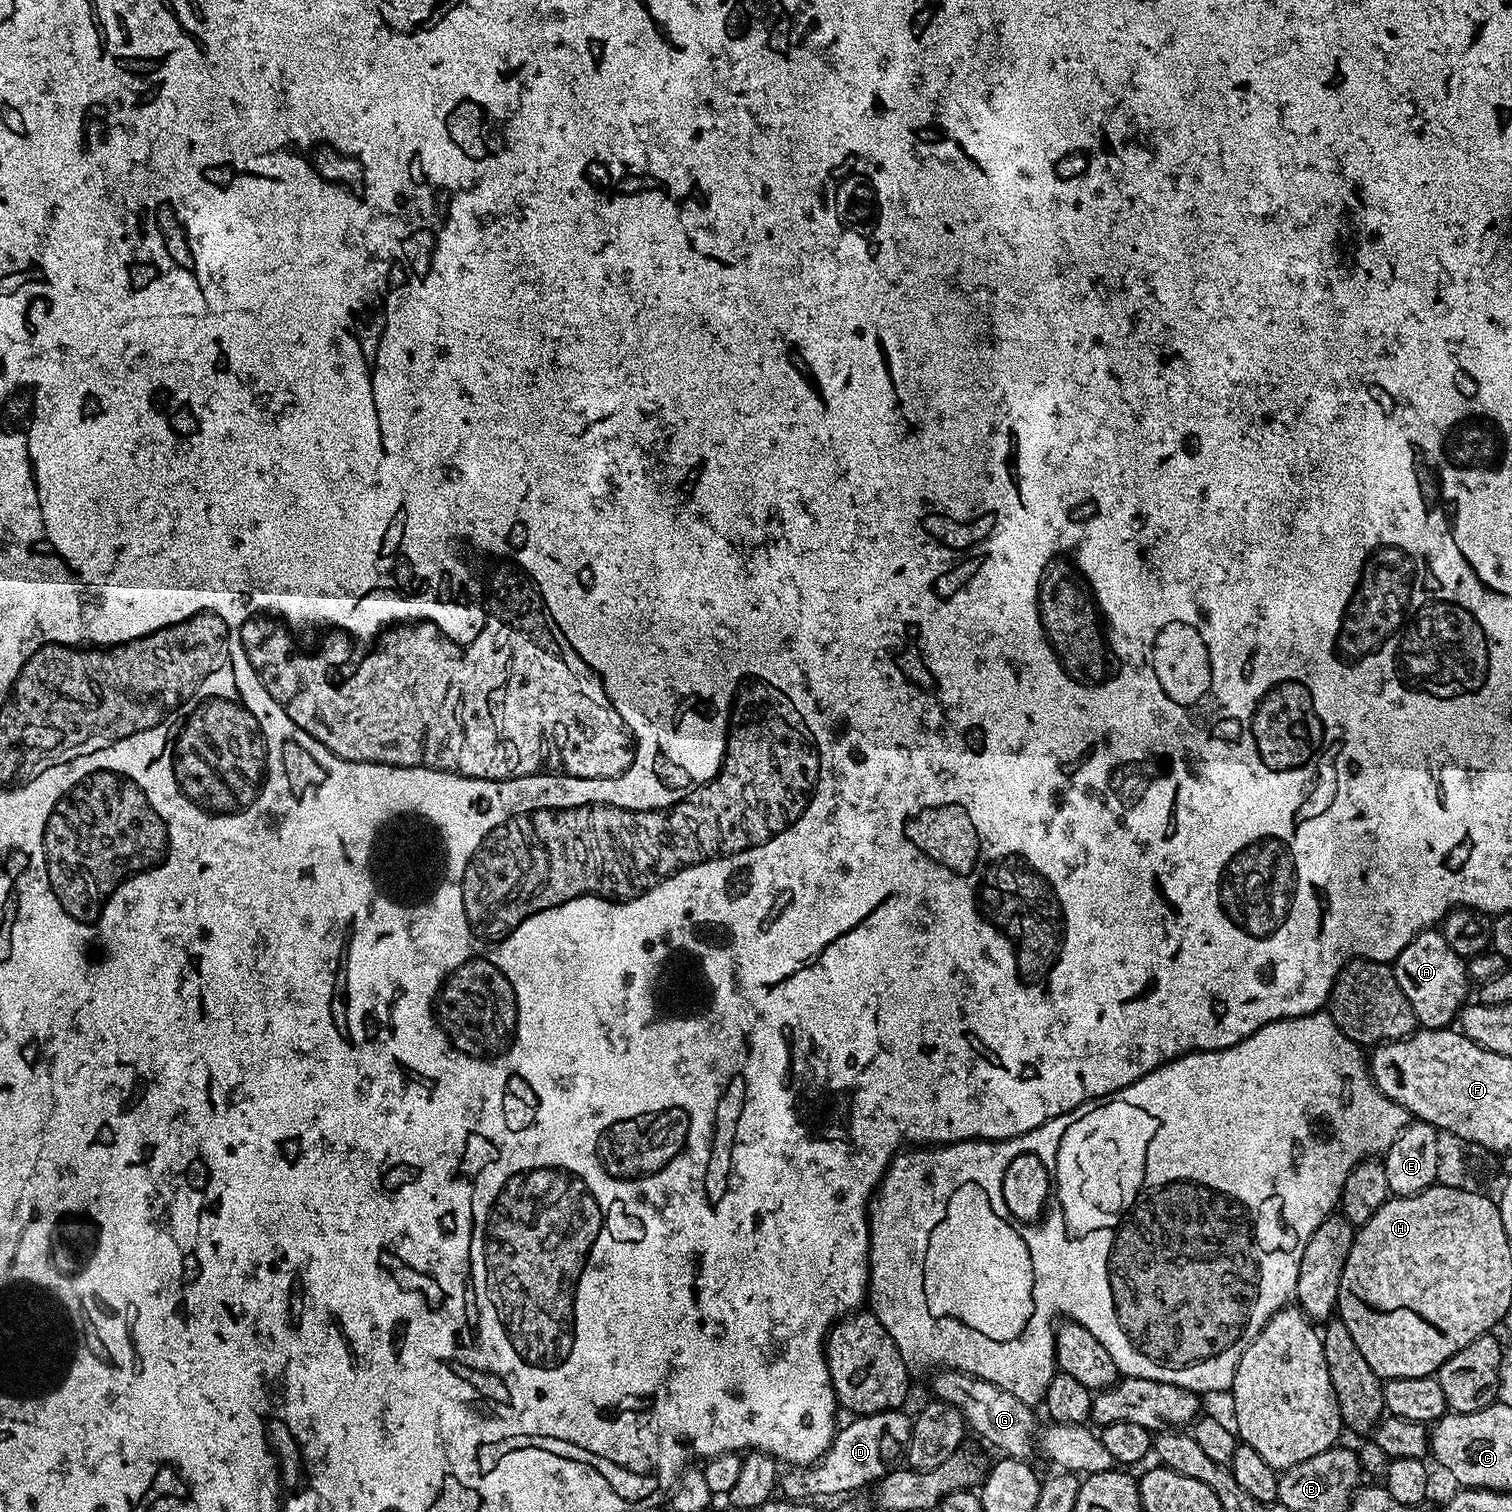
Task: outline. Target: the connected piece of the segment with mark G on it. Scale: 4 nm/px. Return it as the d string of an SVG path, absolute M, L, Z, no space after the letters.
M941 1369L932 1380L933 1396L941 1403L954 1406L964 1416L965 1425L994 1447L1002 1450L1009 1459L1027 1460L1036 1452L1034 1428L1035 1409L1020 1399L994 1386L989 1380L978 1379L956 1369Z

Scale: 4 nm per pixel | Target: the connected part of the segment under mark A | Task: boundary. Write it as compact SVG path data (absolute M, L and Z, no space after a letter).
M1429 930L1414 937L1396 956L1392 969L1421 1029L1449 1027L1469 999L1470 977L1465 957L1450 950L1443 931Z

